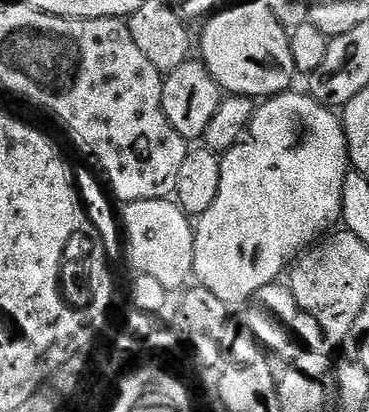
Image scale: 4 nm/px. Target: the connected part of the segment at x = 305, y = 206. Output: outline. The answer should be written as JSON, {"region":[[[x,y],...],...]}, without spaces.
{"region":[[[294,92],[278,93],[272,98],[263,100],[255,108],[254,118],[250,120],[250,125],[246,128],[246,136],[236,142],[221,158],[220,192],[216,194],[212,207],[208,207],[208,211],[204,211],[204,215],[197,218],[196,221],[193,276],[196,278],[197,284],[204,286],[208,291],[212,291],[212,295],[217,295],[227,307],[234,307],[234,305],[238,305],[238,307],[245,306],[246,302],[252,299],[252,295],[256,295],[256,291],[260,291],[260,287],[275,284],[281,278],[278,276],[281,273],[283,276],[287,272],[291,262],[299,254],[315,244],[323,235],[329,234],[339,224],[342,216],[342,184],[350,169],[350,156],[348,155],[348,147],[344,139],[339,114],[330,106],[322,105],[315,97],[310,96],[309,92]]]}

